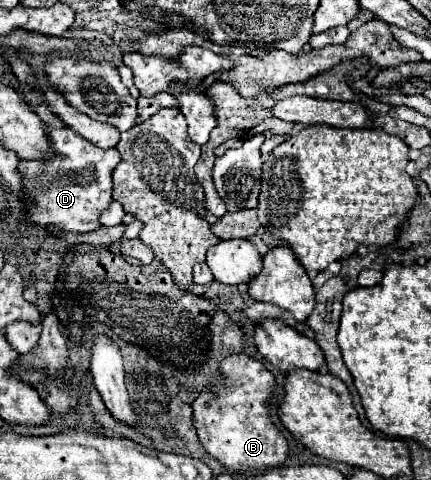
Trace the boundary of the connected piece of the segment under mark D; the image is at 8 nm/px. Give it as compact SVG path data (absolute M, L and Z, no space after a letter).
M70 128L52 130L48 134L48 140L56 156L50 156L46 160L18 160L18 172L22 176L20 186L22 186L22 194L26 196L26 206L24 206L26 216L24 218L42 228L54 226L58 230L72 230L72 232L92 232L100 228L98 216L112 200L112 172L120 162L118 150L116 148L100 150L92 146L88 140L84 140L82 136L78 136L76 132L72 132Z

